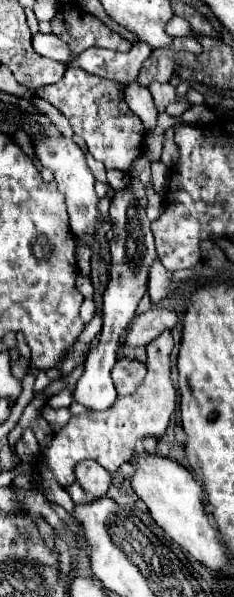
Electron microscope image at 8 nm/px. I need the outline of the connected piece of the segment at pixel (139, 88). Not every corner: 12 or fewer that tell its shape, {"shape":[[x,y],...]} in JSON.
{"shape":[[138,81],[126,85],[124,99],[142,119],[144,127],[156,127],[158,111],[148,87]]}

